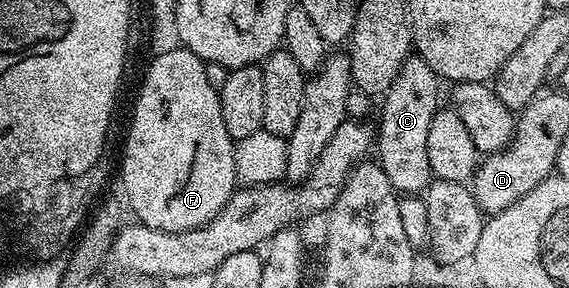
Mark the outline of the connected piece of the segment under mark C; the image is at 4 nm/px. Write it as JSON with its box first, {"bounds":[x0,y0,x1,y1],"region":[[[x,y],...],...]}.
{"bounds":[374,55,442,194],"region":[[[409,55],[402,63],[398,75],[394,75],[394,83],[390,83],[388,90],[382,94],[384,106],[381,109],[379,106],[378,109],[380,129],[378,125],[374,133],[374,149],[377,154],[380,152],[378,163],[382,167],[382,171],[386,171],[386,179],[390,179],[390,183],[396,188],[397,194],[423,194],[434,180],[430,158],[426,152],[426,142],[430,123],[442,105],[442,102],[440,102],[440,85],[442,86],[441,78],[437,77],[434,67],[430,67],[430,63],[426,63],[426,59],[422,59],[418,55]]]}

